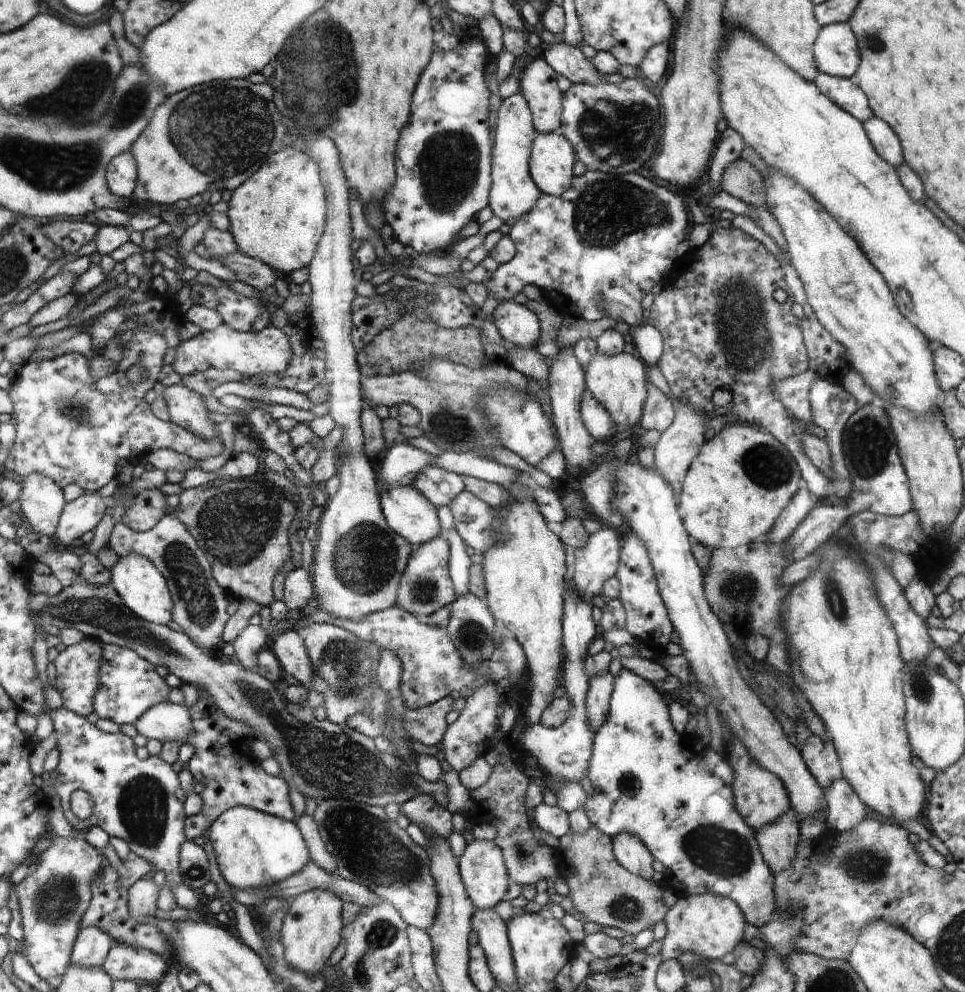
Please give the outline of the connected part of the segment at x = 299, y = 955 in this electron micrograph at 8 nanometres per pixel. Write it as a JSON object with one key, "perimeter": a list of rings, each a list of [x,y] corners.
{"perimeter":[[[328,890],[307,891],[293,899],[290,910],[282,920],[282,930],[280,930],[280,940],[285,947],[285,958],[290,968],[310,976],[322,970],[324,962],[340,944],[340,930],[345,929],[343,912],[342,900]]]}

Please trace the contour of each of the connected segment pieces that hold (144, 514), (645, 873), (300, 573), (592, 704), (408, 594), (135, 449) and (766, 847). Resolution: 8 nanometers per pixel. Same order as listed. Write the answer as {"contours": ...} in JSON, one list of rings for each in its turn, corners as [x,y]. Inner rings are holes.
{"contours":[[[[148,490],[138,496],[124,518],[124,522],[137,532],[150,532],[167,516],[168,496],[161,490]]],[[[618,834],[618,837],[613,839],[613,854],[616,856],[617,862],[631,874],[650,880],[657,877],[652,868],[653,857],[647,847],[633,835]]],[[[306,567],[294,569],[285,574],[284,605],[288,610],[302,610],[308,604],[308,600],[314,596],[313,580]]],[[[610,672],[589,680],[588,716],[595,734],[606,721],[614,682],[615,678]]],[[[444,535],[415,547],[405,573],[402,574],[400,589],[397,591],[397,606],[424,620],[424,616],[430,616],[444,606],[453,604],[454,590],[448,575],[450,554],[449,543]]],[[[128,318],[125,327],[134,330],[130,336],[120,337],[124,346],[122,368],[110,376],[94,376],[88,356],[78,353],[24,365],[10,391],[17,418],[17,437],[5,464],[18,479],[34,473],[46,474],[62,489],[76,483],[87,492],[98,493],[118,477],[118,462],[122,459],[141,461],[145,455],[162,448],[195,460],[217,457],[224,452],[224,442],[210,442],[154,414],[152,404],[146,402],[146,394],[160,382],[170,346],[148,322]],[[138,364],[146,364],[151,375],[142,384],[132,382],[128,376],[128,370]]],[[[791,810],[778,821],[756,832],[763,859],[774,875],[789,869],[797,857],[797,846],[801,841],[801,817]]]]}

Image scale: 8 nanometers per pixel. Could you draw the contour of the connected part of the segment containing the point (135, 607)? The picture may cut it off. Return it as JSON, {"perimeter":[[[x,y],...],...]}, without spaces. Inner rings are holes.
{"perimeter":[[[138,552],[124,556],[113,570],[113,582],[124,603],[140,618],[160,625],[167,625],[174,621],[173,592],[166,576],[150,558]]]}

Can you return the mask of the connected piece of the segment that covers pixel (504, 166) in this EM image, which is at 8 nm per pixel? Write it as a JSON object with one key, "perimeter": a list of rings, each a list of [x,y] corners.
{"perimeter":[[[520,92],[504,99],[498,110],[498,123],[494,132],[494,156],[492,156],[492,190],[490,190],[489,214],[494,214],[504,224],[514,218],[530,213],[540,200],[542,192],[529,174],[532,144],[537,130],[533,124],[532,109]]]}

